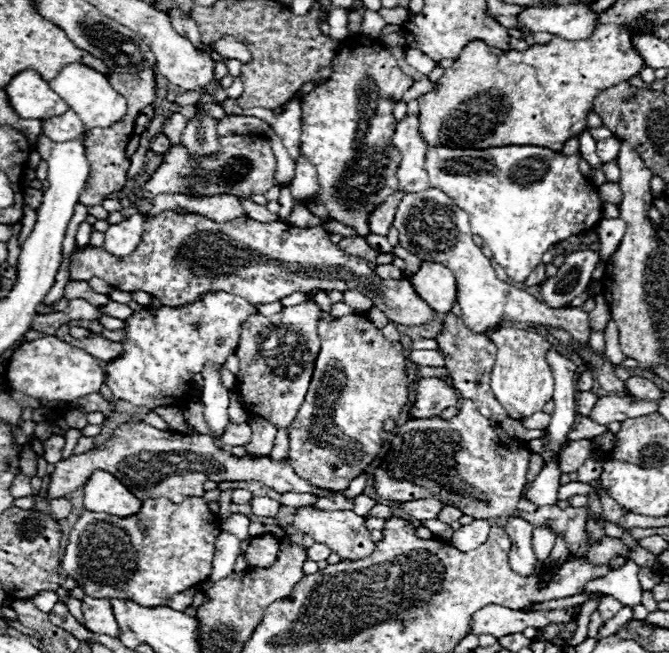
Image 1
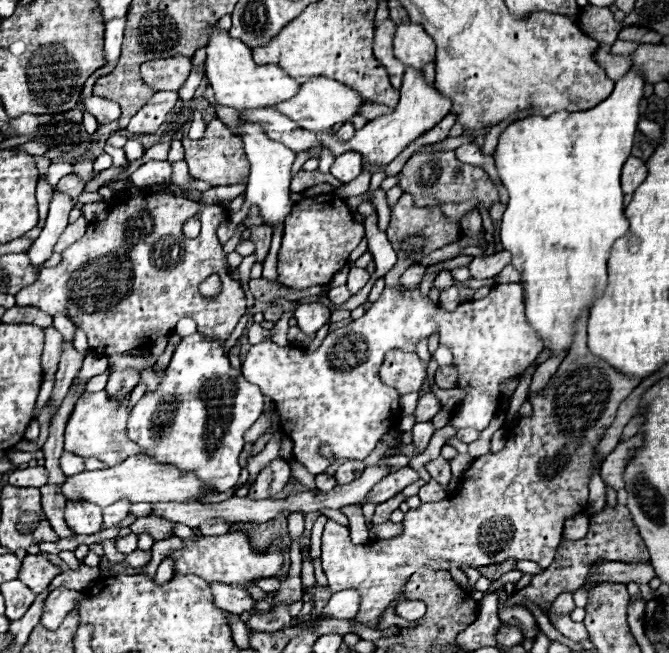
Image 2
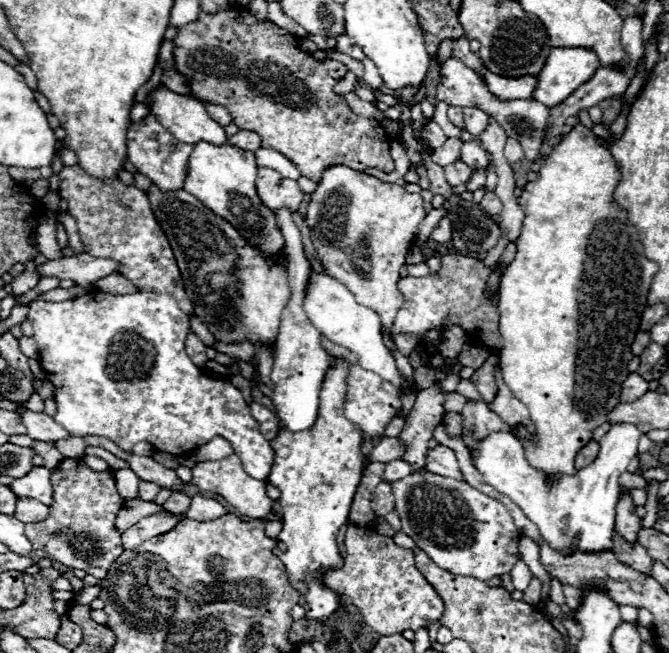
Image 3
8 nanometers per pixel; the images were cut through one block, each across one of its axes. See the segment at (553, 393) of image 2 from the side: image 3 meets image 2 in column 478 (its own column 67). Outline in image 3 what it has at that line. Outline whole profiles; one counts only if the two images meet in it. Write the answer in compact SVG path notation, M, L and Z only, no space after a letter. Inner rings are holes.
M62 458L62 462L52 468L50 482L54 490L50 514L42 522L26 524L26 538L34 550L44 550L68 568L80 568L102 580L114 558L122 554L120 532L114 520L124 506L124 498L116 490L114 470L94 472L82 458Z

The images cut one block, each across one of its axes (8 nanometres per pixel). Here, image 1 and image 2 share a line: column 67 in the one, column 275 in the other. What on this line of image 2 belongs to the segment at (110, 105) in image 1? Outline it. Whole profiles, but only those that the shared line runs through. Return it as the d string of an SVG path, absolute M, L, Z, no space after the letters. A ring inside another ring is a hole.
M218 26L208 28L208 44L206 44L206 78L214 88L216 102L230 108L266 108L276 102L284 102L292 98L300 84L284 74L278 66L258 66L252 60L250 48L238 38L230 38L228 32L222 32Z

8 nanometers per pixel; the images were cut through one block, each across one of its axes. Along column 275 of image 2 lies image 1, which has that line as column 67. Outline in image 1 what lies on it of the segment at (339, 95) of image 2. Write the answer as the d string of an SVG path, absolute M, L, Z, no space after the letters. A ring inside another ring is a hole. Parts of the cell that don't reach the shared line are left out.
M34 70L18 72L4 90L10 106L22 118L44 120L50 116L60 116L68 110L66 102L62 102L62 98L58 98L58 94L48 88L48 82Z

